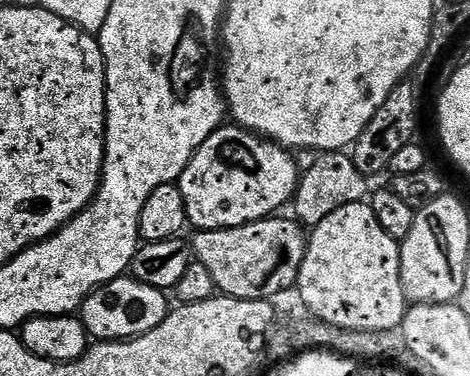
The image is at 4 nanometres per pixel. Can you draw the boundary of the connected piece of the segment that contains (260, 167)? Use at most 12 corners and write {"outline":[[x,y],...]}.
{"outline":[[222,126],[179,181],[189,224],[280,213],[299,167],[281,145]]}

